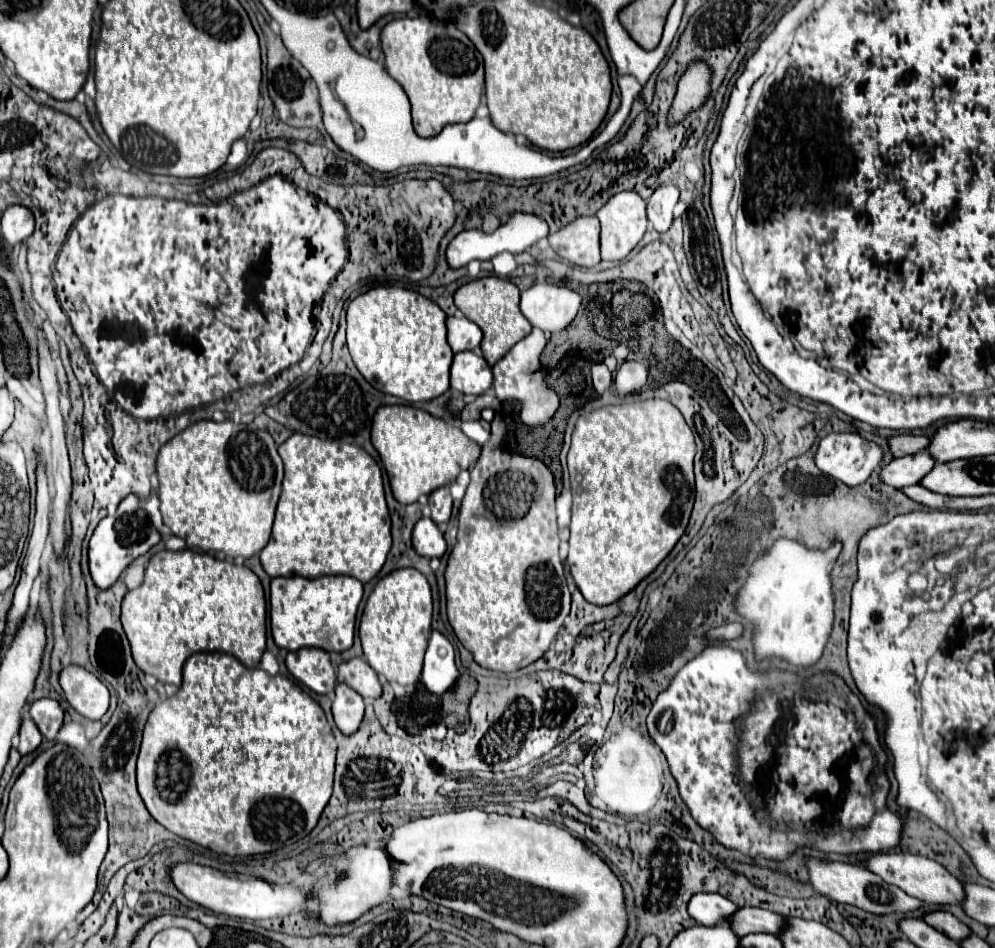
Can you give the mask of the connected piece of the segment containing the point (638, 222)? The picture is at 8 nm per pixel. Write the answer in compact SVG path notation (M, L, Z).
M637 192L615 194L599 212L601 260L623 260L647 230L645 202Z

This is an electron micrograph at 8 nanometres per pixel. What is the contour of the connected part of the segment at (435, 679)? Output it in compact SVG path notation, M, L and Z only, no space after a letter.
M437 630L429 638L429 648L425 654L425 666L421 682L431 694L443 694L457 680L459 670L455 666L455 654L451 642Z

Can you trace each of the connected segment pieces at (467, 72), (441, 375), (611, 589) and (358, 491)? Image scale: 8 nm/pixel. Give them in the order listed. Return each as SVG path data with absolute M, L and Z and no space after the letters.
M433 16L395 18L381 30L385 68L409 96L413 128L429 138L445 124L469 122L481 102L483 58L473 42L447 20Z
M378 285L359 294L347 308L347 346L357 370L379 392L399 396L407 402L427 402L449 390L449 366L453 350L447 346L447 314L429 298L394 285Z
M649 398L629 404L603 406L587 416L579 416L567 456L573 490L567 562L571 576L587 602L605 606L619 600L647 574L651 574L677 544L687 528L695 498L693 456L693 432L671 402Z
M291 434L283 444L279 444L279 456L285 464L283 490L279 506L275 512L275 524L269 544L261 550L263 570L275 576L327 576L345 574L359 578L359 582L369 582L385 564L389 544L391 544L391 520L385 504L385 490L381 468L363 450L347 442L319 440L315 436Z

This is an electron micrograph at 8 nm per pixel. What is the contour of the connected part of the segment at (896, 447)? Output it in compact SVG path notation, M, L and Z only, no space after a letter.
M897 434L897 436L891 436L887 438L887 444L889 444L889 450L895 458L899 456L907 456L907 454L915 454L919 450L925 450L927 444L929 444L929 438L927 436L917 436L917 434Z

